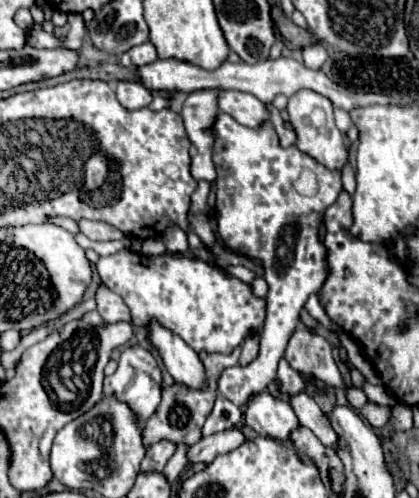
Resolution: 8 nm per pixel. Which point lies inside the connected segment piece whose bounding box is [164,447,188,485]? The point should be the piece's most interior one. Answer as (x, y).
(175, 466)

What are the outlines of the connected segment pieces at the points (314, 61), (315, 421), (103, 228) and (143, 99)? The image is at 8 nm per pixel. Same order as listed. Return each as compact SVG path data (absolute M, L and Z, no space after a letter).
M322 45L306 47L306 49L302 49L302 55L304 55L304 65L310 69L316 69L316 71L320 71L324 61L328 59L328 51Z
M300 393L300 395L292 395L292 399L288 403L294 407L294 411L300 419L300 425L308 427L322 441L322 445L326 445L334 451L340 449L336 431L332 429L332 425L328 423L328 417L320 411L320 407L314 403L312 397L308 397L306 393Z
M82 219L78 223L78 227L80 227L80 231L86 237L90 237L94 241L112 241L112 239L124 239L126 237L120 229L104 223L104 221L88 221L88 219Z
M118 81L116 97L120 105L126 109L142 109L142 107L148 107L152 101L152 93L134 81Z

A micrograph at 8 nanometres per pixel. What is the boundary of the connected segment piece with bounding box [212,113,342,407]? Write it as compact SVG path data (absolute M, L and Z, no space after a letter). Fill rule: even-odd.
M218 113L216 121L212 125L212 135L214 135L212 161L214 161L216 173L218 173L218 177L216 177L218 235L222 237L224 245L228 249L232 249L234 253L242 253L250 259L256 259L262 265L264 279L270 287L270 291L266 295L266 303L268 303L266 323L264 323L264 331L260 335L260 341L262 341L260 355L248 367L240 367L240 365L230 367L228 371L224 371L220 375L220 383L218 383L220 395L230 399L238 407L244 407L252 395L266 391L266 387L274 381L276 367L288 345L288 339L294 333L294 329L300 325L300 319L298 319L300 309L304 307L304 303L308 301L310 295L320 293L324 281L330 275L328 251L326 251L324 243L320 241L318 229L320 229L324 211L338 199L338 195L342 191L342 181L340 181L340 173L328 171L324 165L316 163L316 159L312 159L310 155L304 155L298 147L280 147L278 135L270 121L262 123L258 129L252 129L252 127L240 125L228 113ZM300 169L310 169L312 173L316 173L316 177L320 181L320 191L316 195L306 197L292 189L292 181L298 179Z

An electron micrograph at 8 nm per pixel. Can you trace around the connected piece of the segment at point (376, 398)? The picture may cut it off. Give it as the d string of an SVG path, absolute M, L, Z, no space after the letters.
M364 383L364 387L362 387L362 391L366 393L366 397L370 399L370 401L374 401L374 403L378 403L378 405L394 405L396 403L396 399L392 399L392 395L388 393L388 389L386 387L382 387L382 385L370 385L370 383Z

